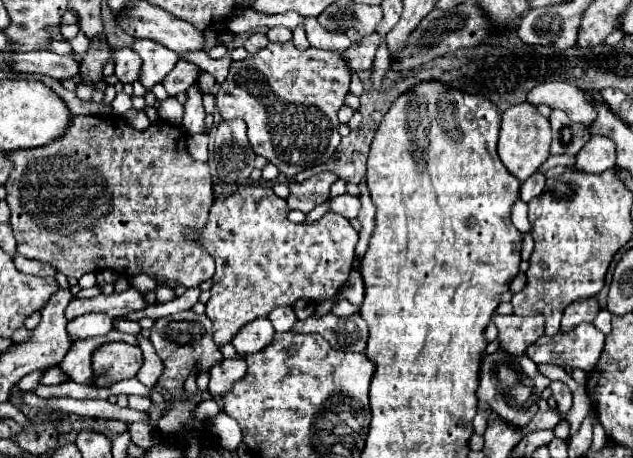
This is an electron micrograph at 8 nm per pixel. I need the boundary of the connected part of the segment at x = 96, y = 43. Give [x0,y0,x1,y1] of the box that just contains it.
[75,40,111,102]

